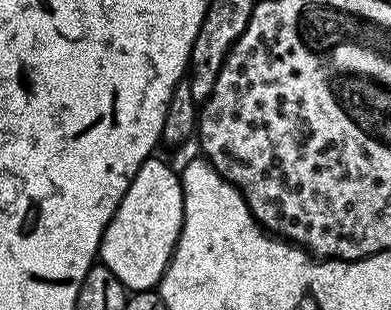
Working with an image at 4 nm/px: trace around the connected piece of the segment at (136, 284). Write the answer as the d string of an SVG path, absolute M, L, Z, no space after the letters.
M150 157L143 161L101 238L100 262L111 269L115 277L119 277L129 293L152 291L160 284L177 247L183 225L180 174L157 158Z

